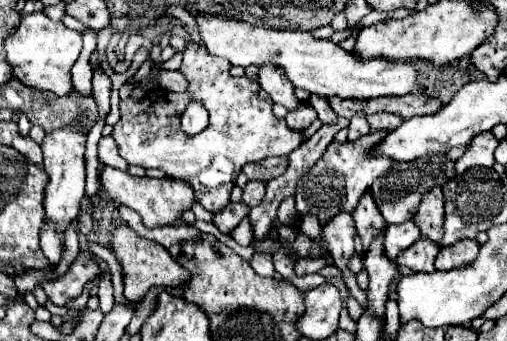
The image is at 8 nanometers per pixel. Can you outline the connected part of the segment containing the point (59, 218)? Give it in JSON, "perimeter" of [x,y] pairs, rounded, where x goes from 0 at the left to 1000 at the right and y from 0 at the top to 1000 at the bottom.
{"perimeter":[[[146,367],[142,378],[110,378],[95,390],[83,413],[83,449],[87,449],[87,501],[95,507],[95,543],[87,554],[87,630],[91,654],[79,677],[79,730],[95,754],[99,777],[114,777],[126,736],[126,677],[130,666],[154,636],[158,595],[166,584],[166,443],[170,443],[170,390],[158,378],[158,367]]]}

